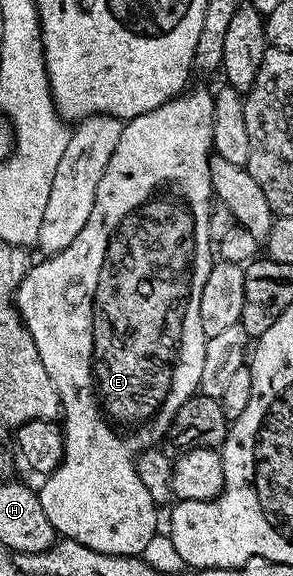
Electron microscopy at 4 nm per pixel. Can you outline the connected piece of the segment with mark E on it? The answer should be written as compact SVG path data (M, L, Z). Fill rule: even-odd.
M208 90L183 93L176 99L170 99L164 105L152 108L148 113L137 115L123 126L120 142L116 145L116 153L112 153L112 161L108 161L108 169L104 169L104 177L100 177L100 185L96 189L96 201L92 205L92 213L88 217L88 225L80 229L76 241L68 245L58 255L43 258L43 263L35 262L30 272L22 276L22 284L18 287L16 306L22 316L26 328L36 341L36 349L40 353L40 361L44 361L44 369L48 369L48 377L52 385L56 385L58 396L62 402L60 426L64 441L62 463L51 475L45 476L42 489L37 492L40 504L48 515L48 520L55 527L59 536L80 541L80 545L88 545L88 549L96 549L109 555L141 556L142 551L152 541L159 530L159 508L146 495L144 481L138 479L136 462L143 451L157 448L161 439L170 434L170 422L176 417L180 405L188 401L200 385L200 372L204 370L204 353L207 337L200 325L200 299L204 283L209 271L216 262L216 251L210 237L210 209L214 199L214 190L210 180L210 161L214 149L212 127L214 125L214 97Z

